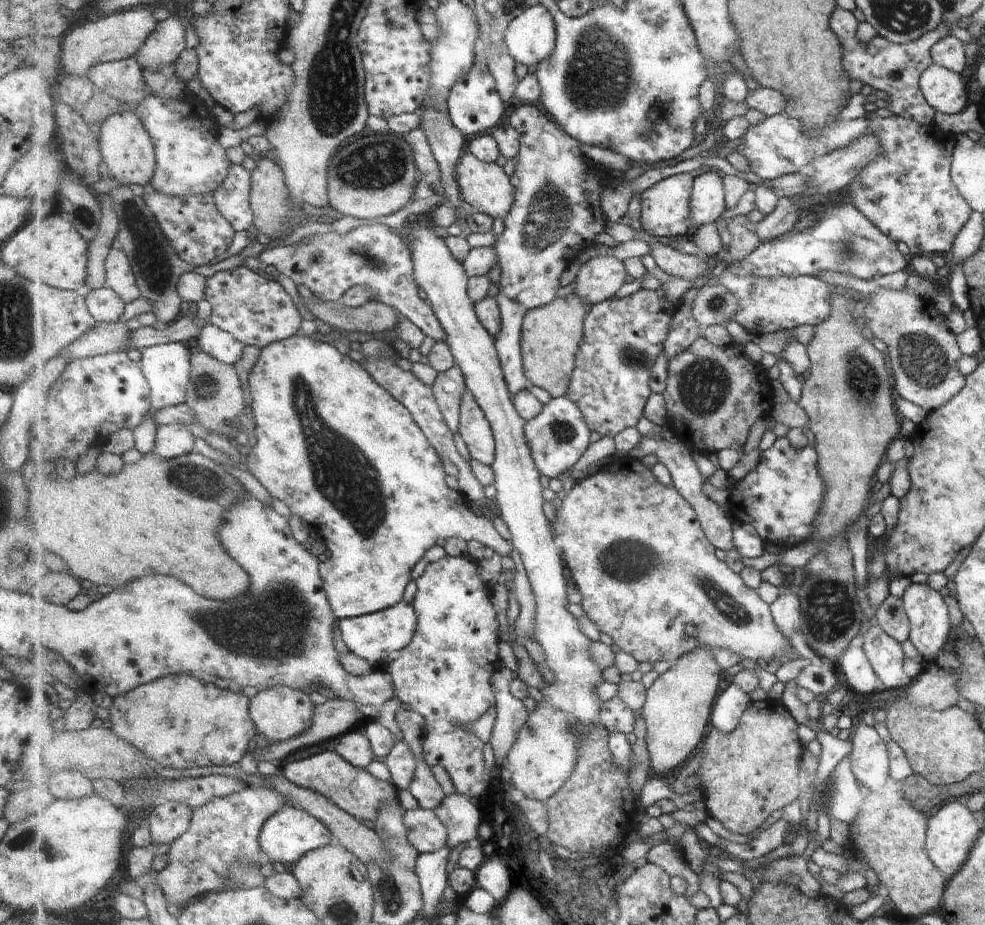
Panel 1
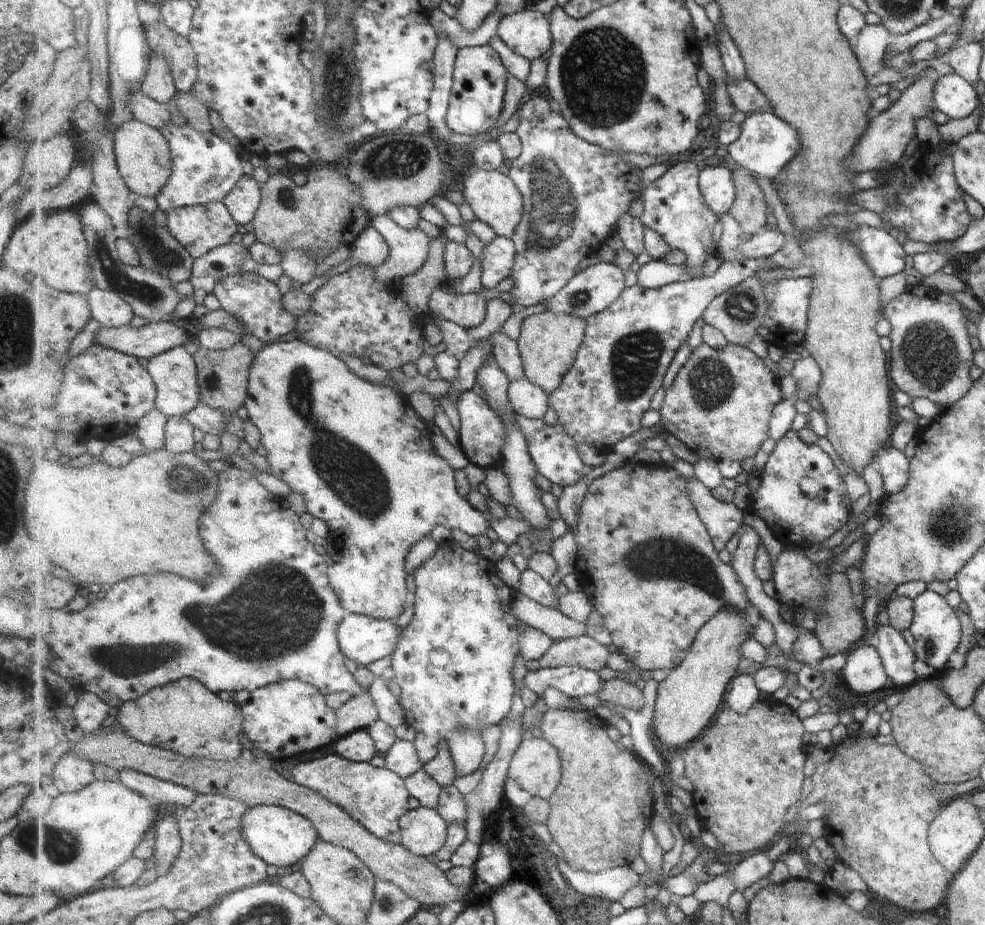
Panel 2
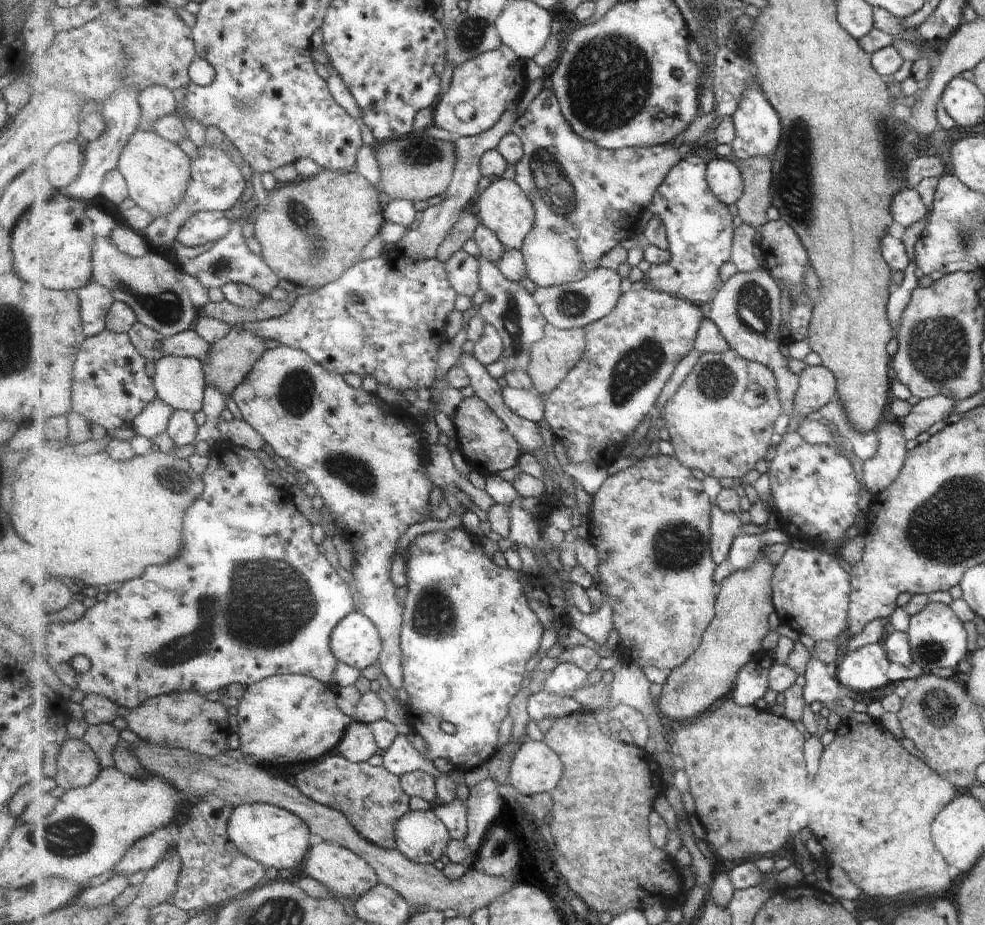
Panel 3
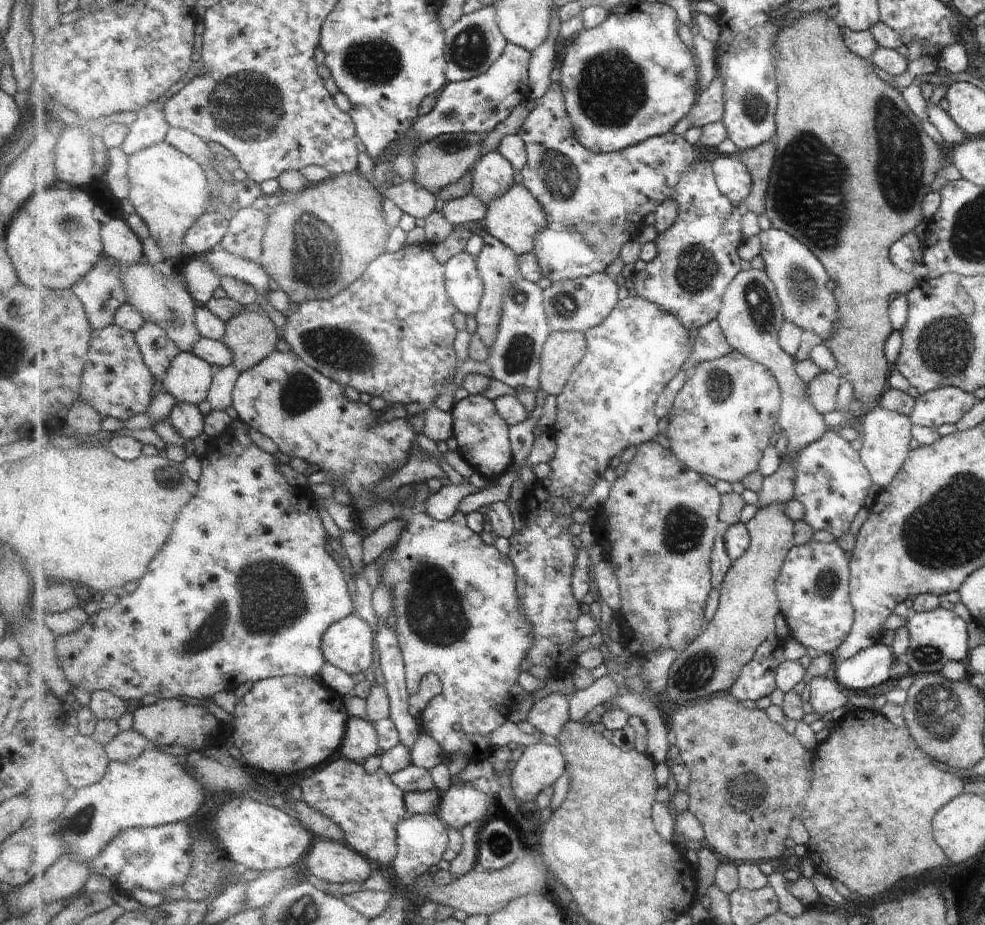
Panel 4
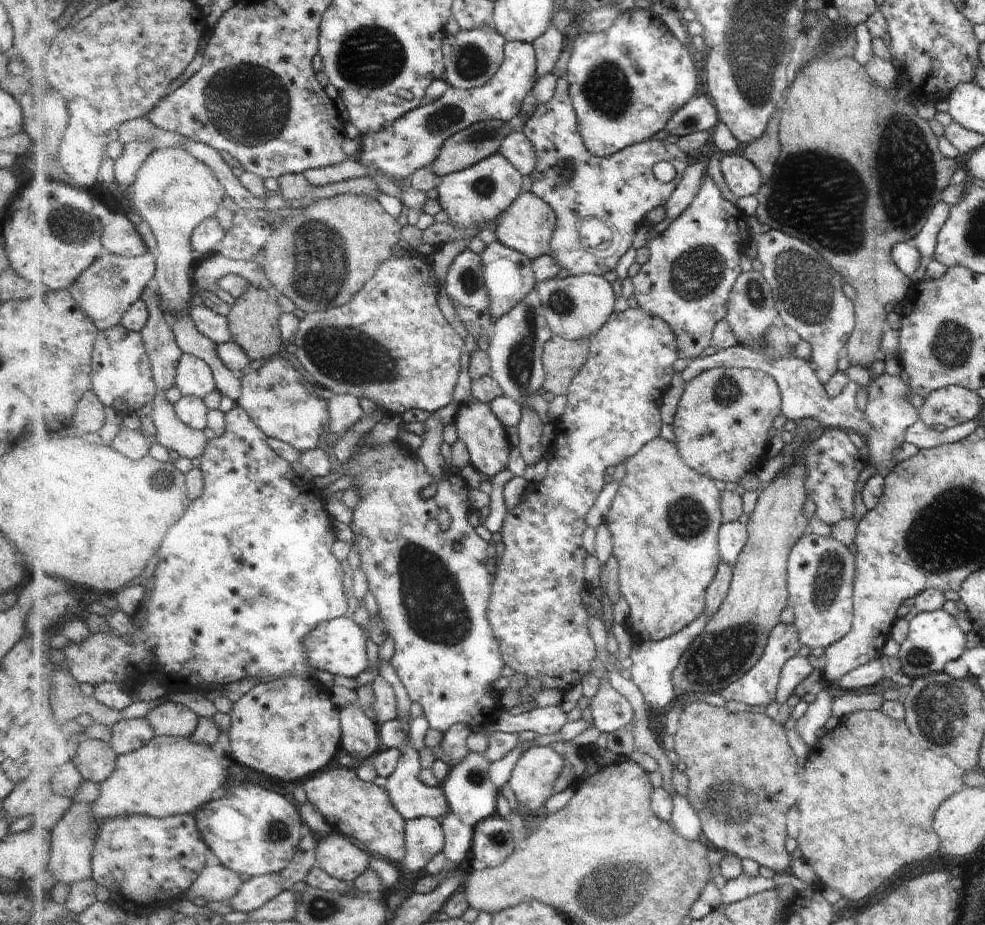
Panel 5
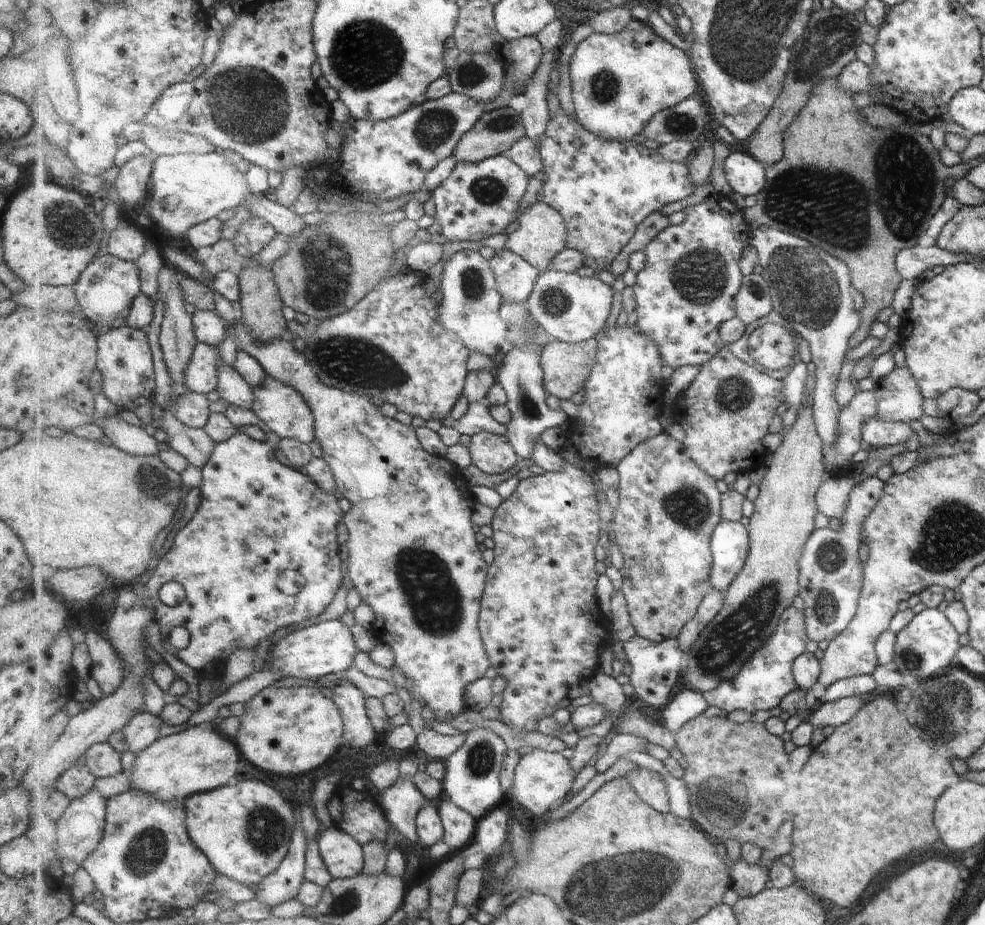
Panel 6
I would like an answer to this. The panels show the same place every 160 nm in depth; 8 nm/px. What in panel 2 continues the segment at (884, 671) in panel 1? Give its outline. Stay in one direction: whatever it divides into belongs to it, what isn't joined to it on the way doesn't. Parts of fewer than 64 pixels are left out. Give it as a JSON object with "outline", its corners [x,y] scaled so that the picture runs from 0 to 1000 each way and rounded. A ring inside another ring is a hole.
{"outline":[[[890,675],[888,679],[882,696],[890,704],[902,734],[910,745],[917,746],[931,733],[926,721],[929,714],[927,704],[923,702],[912,681]]]}

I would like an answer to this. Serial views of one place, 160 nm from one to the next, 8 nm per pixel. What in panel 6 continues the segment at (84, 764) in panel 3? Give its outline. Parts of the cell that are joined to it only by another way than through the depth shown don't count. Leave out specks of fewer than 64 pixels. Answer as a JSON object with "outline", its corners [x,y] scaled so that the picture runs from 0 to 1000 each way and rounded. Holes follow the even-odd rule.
{"outline":[[[97,803],[85,816],[83,824],[97,841],[119,839],[125,836],[124,814],[111,803]]]}

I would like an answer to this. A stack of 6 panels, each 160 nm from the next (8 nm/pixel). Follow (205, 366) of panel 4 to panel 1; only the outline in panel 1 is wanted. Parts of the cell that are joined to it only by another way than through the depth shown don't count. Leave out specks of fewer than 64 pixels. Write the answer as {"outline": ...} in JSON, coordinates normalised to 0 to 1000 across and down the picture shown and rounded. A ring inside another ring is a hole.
{"outline":[[[186,369],[144,376],[141,390],[154,424],[155,448],[168,439],[187,438],[195,400],[195,377]]]}

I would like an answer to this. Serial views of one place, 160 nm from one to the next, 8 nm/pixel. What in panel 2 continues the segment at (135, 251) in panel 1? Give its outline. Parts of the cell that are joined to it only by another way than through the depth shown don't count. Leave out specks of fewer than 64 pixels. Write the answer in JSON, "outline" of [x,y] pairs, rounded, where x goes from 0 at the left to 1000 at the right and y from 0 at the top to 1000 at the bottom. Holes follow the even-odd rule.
{"outline":[[[135,223],[131,227],[131,246],[135,252],[129,257],[137,270],[141,272],[142,286],[145,290],[159,293],[162,297],[170,299],[176,306],[192,304],[197,290],[197,278],[188,269],[188,266],[179,259],[171,244],[164,244],[157,240],[155,231],[149,231],[145,225]]]}

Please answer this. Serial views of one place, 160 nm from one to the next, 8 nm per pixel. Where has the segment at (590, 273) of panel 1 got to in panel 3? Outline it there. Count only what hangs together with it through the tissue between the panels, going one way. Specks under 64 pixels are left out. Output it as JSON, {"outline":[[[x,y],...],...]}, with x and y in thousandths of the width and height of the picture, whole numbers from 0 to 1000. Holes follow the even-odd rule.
{"outline":[[[609,289],[590,304],[559,311],[546,311],[541,318],[556,349],[569,357],[581,357],[595,355],[598,350],[607,348],[620,339],[626,333],[631,320],[630,305],[632,303],[624,292]]]}

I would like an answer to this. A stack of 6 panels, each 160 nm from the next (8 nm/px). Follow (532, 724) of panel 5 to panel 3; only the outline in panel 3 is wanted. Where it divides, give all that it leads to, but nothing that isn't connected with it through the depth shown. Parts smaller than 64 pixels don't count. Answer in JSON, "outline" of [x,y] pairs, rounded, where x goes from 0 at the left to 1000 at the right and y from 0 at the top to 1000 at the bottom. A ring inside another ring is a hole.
{"outline":[[[543,747],[537,752],[535,763],[538,777],[546,783],[557,774],[574,776],[578,772],[584,772],[591,768],[591,762],[581,754],[561,752],[557,748]]]}

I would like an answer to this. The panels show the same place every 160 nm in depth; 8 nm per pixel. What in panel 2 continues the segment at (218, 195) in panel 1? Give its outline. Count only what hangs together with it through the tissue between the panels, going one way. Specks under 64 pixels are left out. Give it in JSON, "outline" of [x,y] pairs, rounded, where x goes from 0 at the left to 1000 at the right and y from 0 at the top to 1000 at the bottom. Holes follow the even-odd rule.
{"outline":[[[250,188],[241,197],[241,202],[228,216],[226,221],[236,230],[237,237],[243,243],[255,240],[266,219],[266,203],[257,190]]]}

